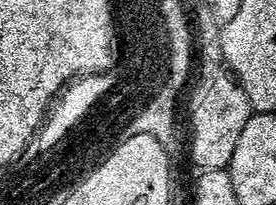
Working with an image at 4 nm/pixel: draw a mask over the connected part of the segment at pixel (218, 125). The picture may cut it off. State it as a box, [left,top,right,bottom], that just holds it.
[190,71,252,169]

